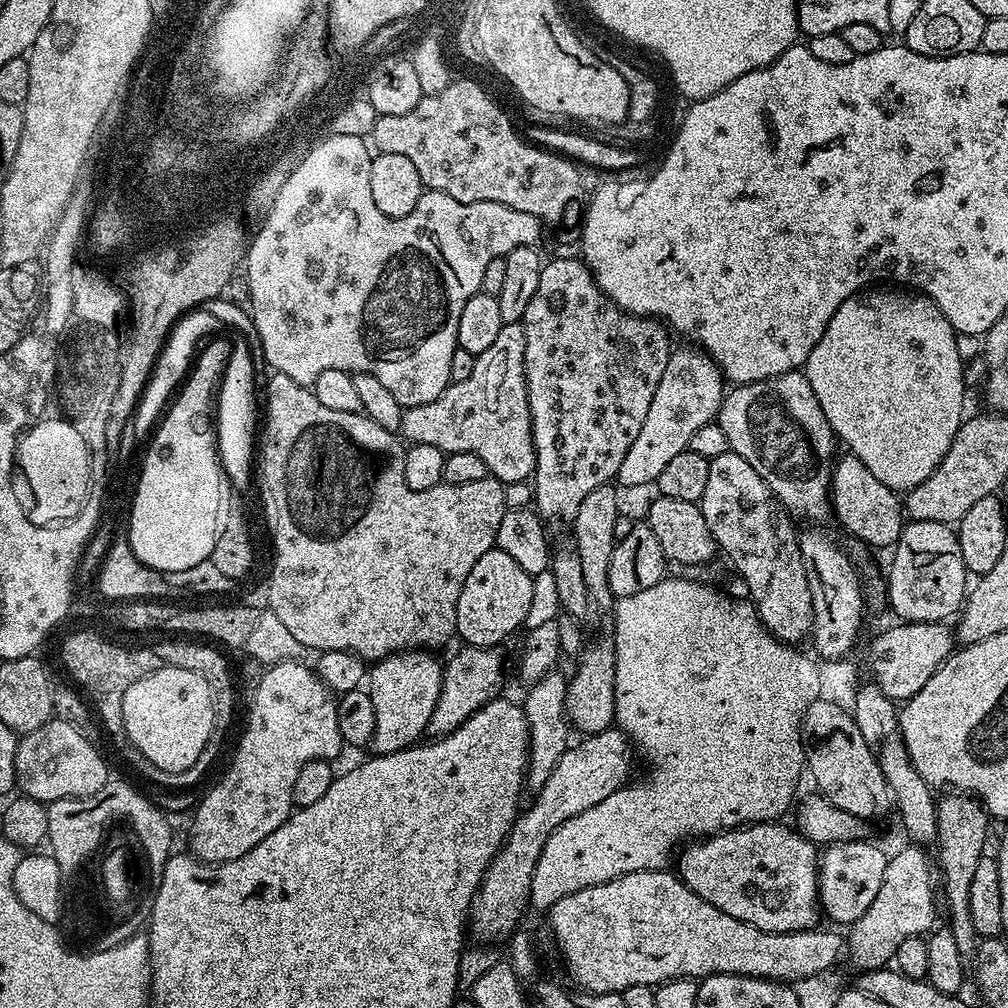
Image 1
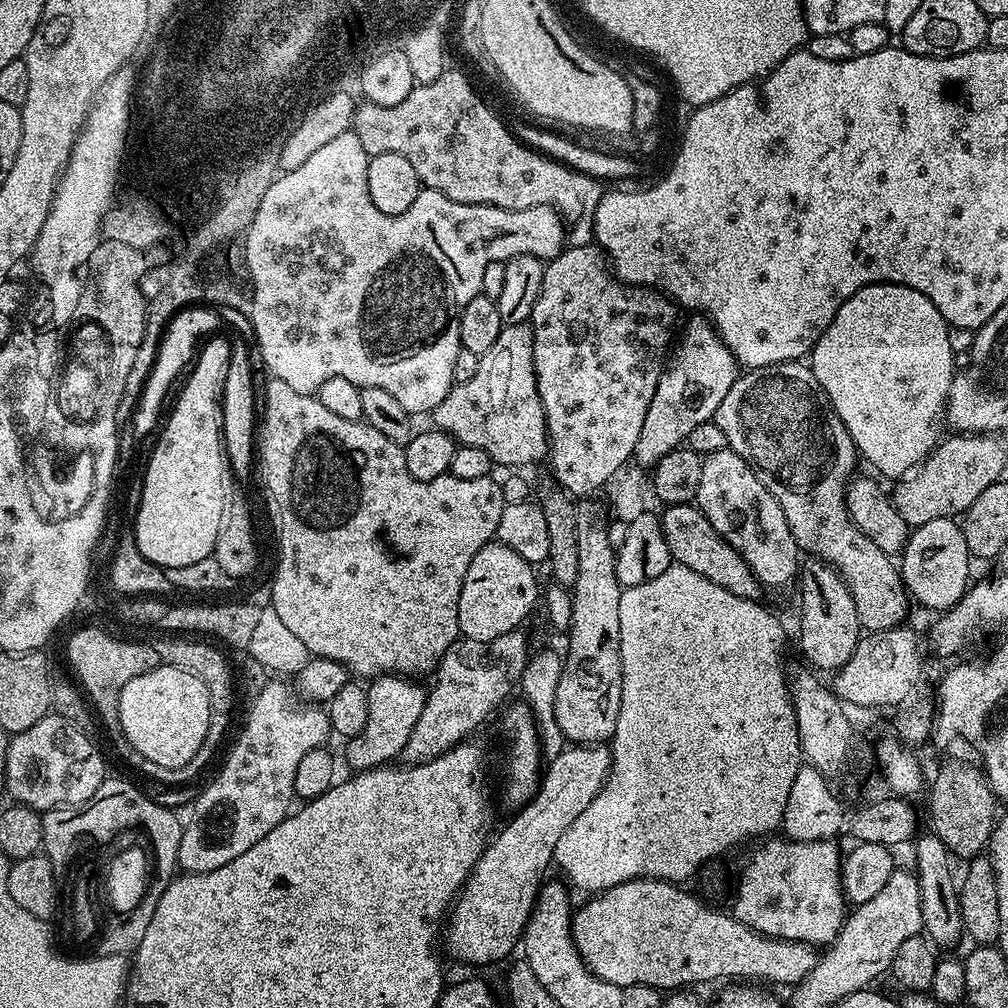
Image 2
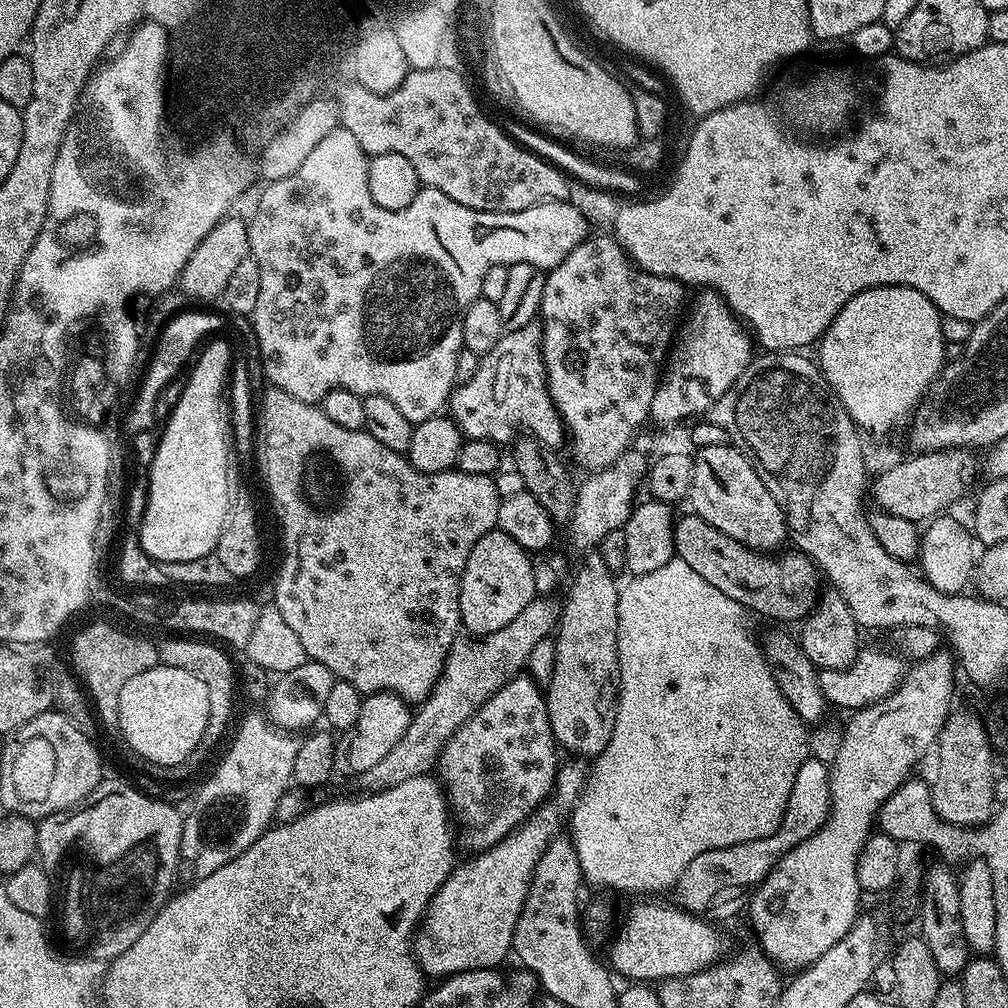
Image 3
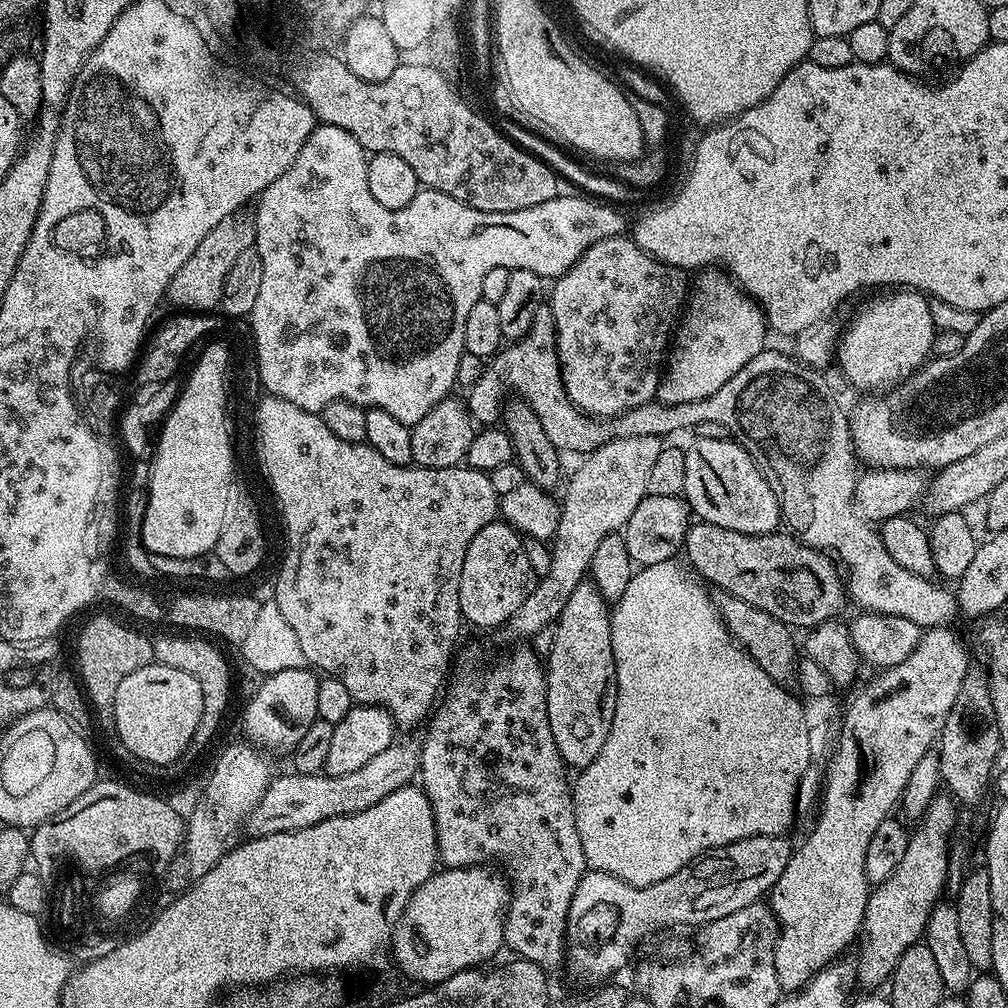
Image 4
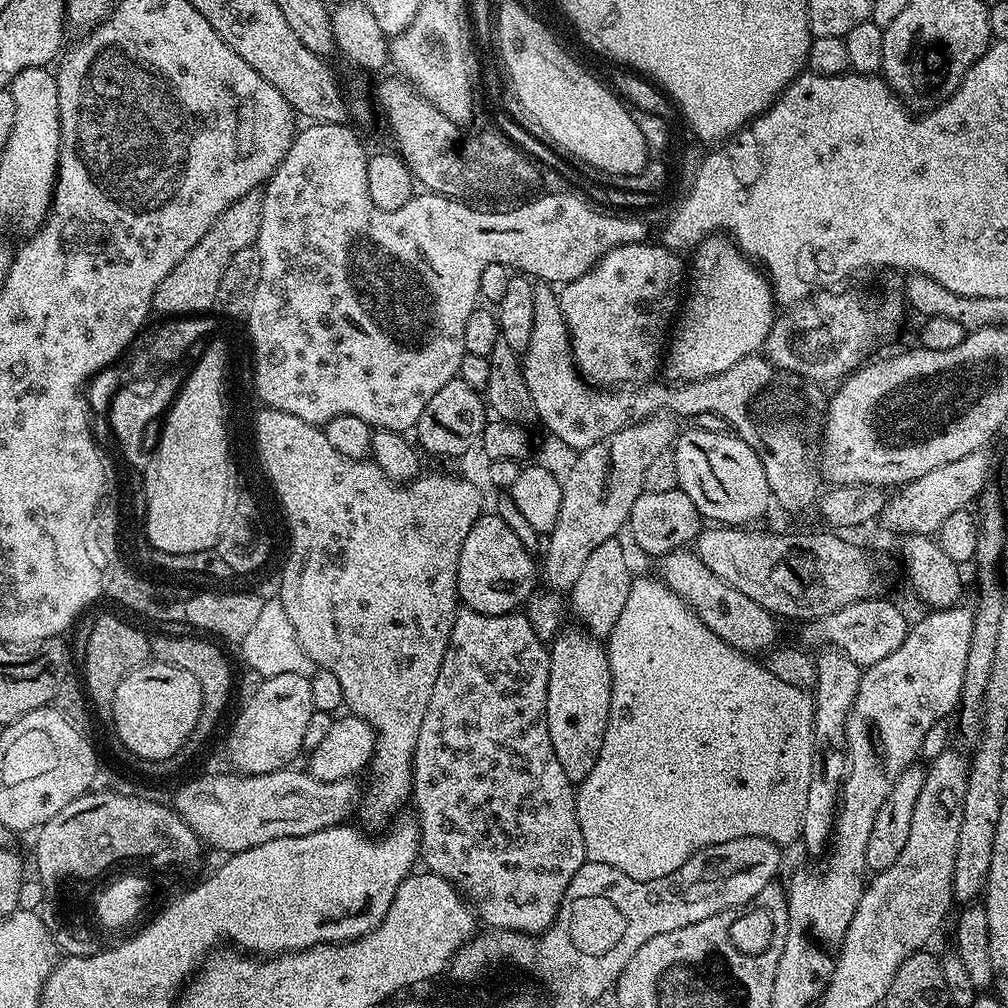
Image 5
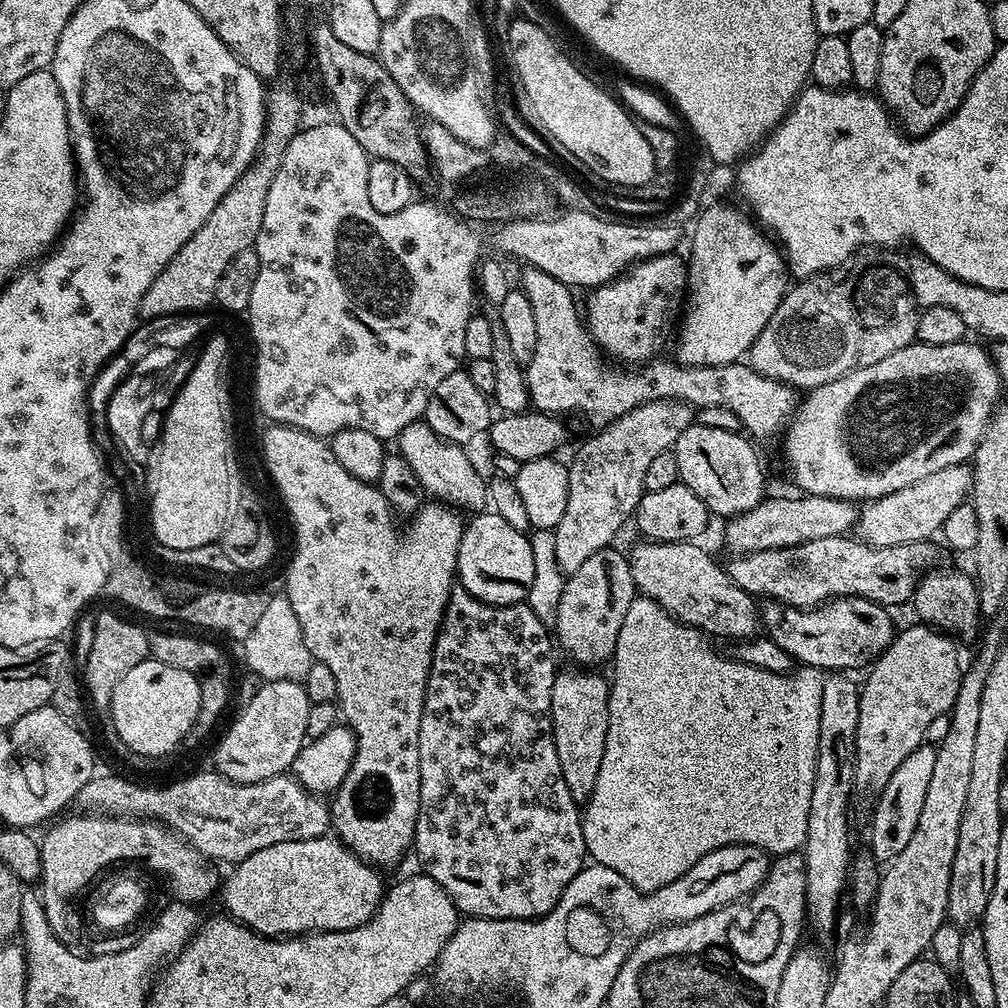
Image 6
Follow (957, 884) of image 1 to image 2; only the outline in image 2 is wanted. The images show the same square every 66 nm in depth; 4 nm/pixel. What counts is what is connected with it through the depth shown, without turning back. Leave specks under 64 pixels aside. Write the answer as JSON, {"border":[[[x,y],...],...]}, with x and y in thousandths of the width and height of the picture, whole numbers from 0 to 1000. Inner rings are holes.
{"border":[[[965,758],[935,759],[929,771],[926,774],[924,771],[919,786],[921,810],[925,813],[924,824],[940,840],[941,846],[953,855],[965,853],[979,842],[980,832],[984,830],[990,813],[990,795],[980,778],[980,771]]]}

